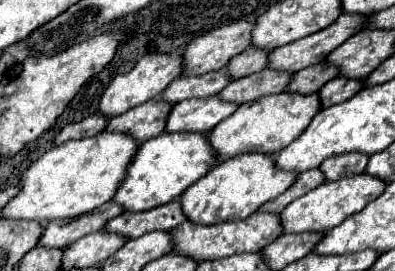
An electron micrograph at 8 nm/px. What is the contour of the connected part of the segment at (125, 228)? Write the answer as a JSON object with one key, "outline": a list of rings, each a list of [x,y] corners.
{"outline":[[[169,202],[165,206],[157,206],[153,210],[143,212],[125,212],[113,220],[107,222],[105,230],[117,232],[127,238],[139,238],[143,234],[155,232],[155,230],[171,230],[185,222],[185,214],[181,210],[181,202]]]}

